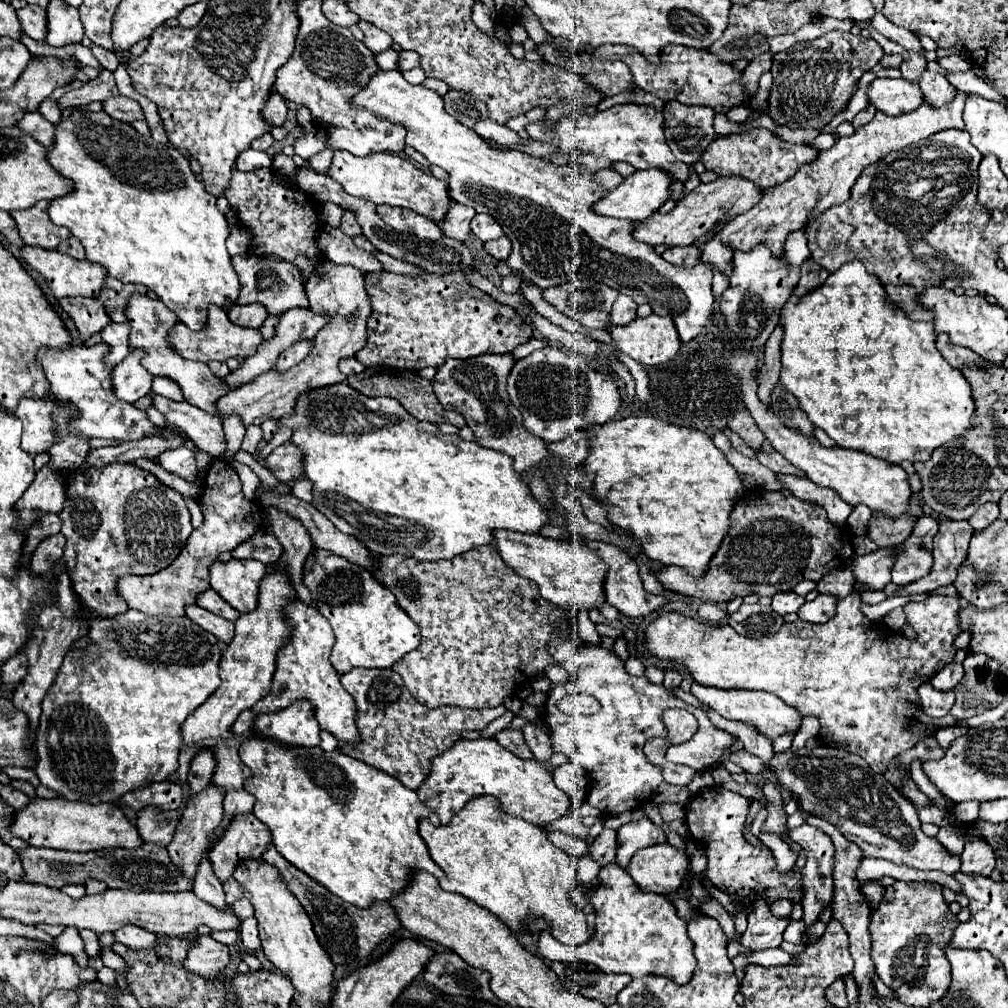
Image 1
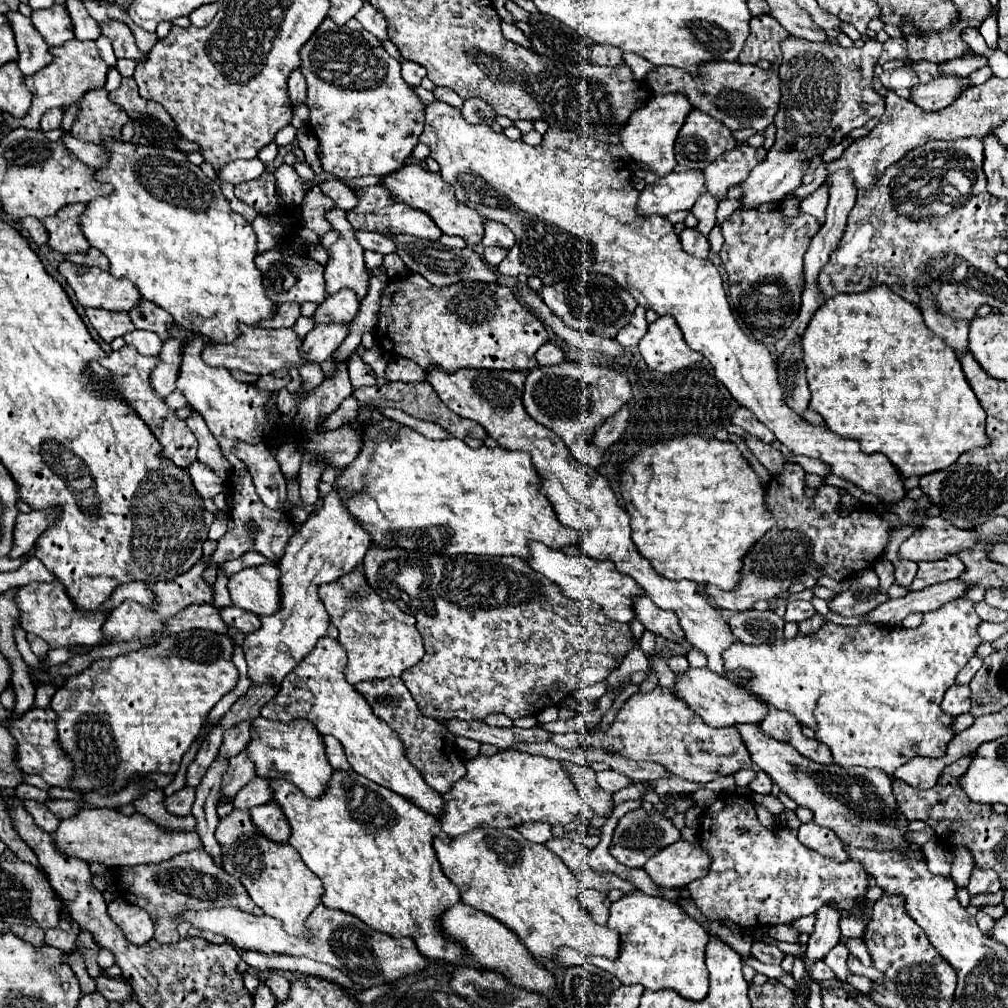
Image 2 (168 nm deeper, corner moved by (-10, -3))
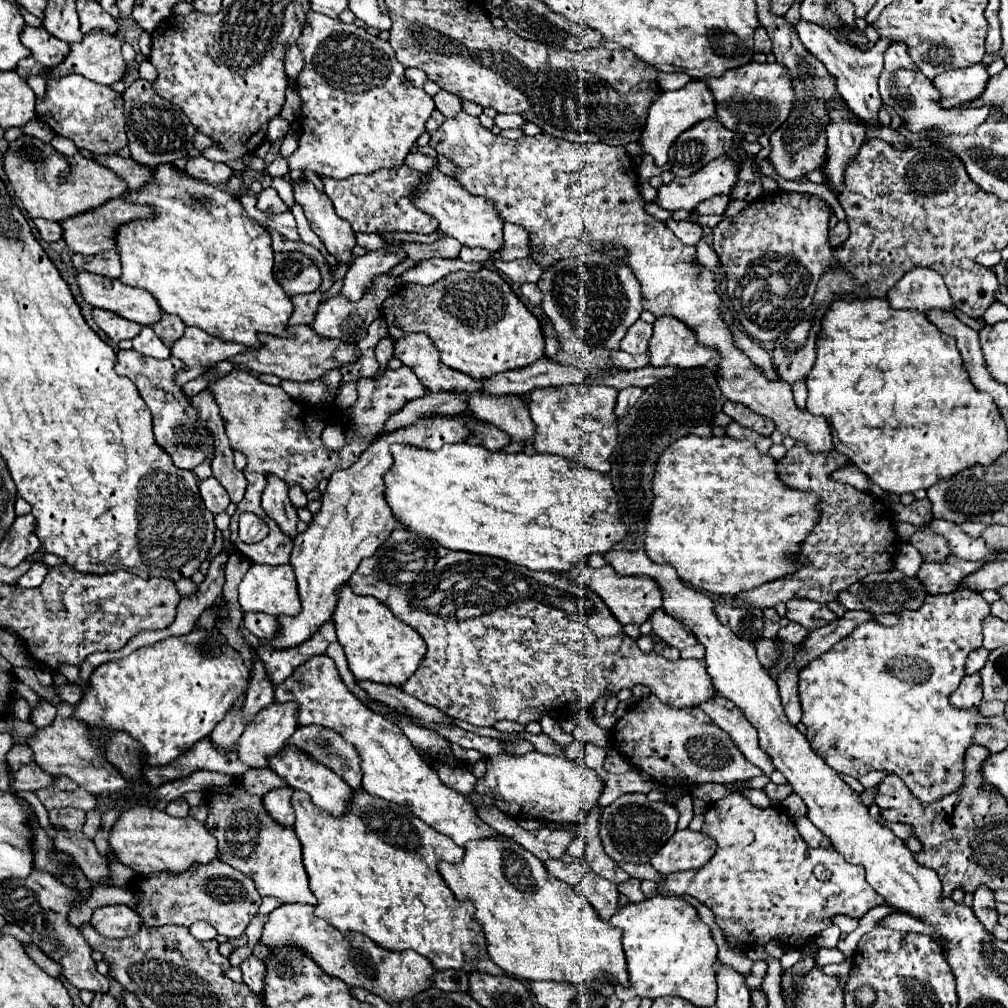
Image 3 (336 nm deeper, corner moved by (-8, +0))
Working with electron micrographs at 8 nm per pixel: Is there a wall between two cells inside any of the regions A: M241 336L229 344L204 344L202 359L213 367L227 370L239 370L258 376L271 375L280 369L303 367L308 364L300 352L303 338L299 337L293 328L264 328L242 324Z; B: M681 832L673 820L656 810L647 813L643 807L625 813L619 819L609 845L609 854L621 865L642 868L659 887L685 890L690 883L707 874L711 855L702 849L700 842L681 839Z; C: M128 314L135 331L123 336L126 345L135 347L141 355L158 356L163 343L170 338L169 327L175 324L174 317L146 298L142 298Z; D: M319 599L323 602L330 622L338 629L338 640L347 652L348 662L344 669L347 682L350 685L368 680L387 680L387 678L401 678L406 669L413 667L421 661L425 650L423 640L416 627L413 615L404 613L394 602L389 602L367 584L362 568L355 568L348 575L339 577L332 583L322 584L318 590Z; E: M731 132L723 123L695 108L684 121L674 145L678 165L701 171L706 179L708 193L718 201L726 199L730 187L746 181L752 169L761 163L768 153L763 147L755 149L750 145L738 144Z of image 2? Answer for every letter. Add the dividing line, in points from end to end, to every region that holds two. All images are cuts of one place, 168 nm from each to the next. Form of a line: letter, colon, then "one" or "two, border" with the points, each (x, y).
A: one
B: two, border (679, 837), (671, 844), (661, 848), (642, 868)
C: two, border (135, 328), (150, 330), (164, 341)
D: one
E: two, border (738, 144), (717, 156), (702, 172)

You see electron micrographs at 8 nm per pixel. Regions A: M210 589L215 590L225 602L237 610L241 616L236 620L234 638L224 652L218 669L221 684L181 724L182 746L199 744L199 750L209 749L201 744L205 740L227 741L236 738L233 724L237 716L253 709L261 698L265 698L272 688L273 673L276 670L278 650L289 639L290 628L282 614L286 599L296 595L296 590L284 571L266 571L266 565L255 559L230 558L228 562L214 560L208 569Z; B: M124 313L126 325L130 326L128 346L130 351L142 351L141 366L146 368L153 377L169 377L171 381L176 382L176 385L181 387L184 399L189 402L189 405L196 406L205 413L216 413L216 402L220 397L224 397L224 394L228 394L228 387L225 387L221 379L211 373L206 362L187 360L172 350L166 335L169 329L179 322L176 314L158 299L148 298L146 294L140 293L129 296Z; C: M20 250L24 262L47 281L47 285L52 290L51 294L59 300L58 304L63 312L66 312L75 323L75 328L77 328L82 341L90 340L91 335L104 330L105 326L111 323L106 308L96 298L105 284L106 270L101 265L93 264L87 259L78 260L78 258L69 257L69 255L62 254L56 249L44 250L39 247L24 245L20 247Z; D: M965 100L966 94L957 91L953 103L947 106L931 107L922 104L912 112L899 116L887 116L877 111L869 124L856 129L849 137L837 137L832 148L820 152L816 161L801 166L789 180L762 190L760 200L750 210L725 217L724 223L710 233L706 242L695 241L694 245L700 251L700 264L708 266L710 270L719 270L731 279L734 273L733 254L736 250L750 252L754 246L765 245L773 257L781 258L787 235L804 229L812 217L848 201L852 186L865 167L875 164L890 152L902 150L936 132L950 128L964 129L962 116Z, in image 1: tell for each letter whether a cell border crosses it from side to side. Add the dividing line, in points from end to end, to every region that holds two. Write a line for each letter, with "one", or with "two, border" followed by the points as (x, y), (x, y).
A: two, border (267, 572), (260, 581), (256, 606), (251, 611), (241, 615)
B: one
C: two, border (95, 297), (64, 296), (58, 299)
D: one

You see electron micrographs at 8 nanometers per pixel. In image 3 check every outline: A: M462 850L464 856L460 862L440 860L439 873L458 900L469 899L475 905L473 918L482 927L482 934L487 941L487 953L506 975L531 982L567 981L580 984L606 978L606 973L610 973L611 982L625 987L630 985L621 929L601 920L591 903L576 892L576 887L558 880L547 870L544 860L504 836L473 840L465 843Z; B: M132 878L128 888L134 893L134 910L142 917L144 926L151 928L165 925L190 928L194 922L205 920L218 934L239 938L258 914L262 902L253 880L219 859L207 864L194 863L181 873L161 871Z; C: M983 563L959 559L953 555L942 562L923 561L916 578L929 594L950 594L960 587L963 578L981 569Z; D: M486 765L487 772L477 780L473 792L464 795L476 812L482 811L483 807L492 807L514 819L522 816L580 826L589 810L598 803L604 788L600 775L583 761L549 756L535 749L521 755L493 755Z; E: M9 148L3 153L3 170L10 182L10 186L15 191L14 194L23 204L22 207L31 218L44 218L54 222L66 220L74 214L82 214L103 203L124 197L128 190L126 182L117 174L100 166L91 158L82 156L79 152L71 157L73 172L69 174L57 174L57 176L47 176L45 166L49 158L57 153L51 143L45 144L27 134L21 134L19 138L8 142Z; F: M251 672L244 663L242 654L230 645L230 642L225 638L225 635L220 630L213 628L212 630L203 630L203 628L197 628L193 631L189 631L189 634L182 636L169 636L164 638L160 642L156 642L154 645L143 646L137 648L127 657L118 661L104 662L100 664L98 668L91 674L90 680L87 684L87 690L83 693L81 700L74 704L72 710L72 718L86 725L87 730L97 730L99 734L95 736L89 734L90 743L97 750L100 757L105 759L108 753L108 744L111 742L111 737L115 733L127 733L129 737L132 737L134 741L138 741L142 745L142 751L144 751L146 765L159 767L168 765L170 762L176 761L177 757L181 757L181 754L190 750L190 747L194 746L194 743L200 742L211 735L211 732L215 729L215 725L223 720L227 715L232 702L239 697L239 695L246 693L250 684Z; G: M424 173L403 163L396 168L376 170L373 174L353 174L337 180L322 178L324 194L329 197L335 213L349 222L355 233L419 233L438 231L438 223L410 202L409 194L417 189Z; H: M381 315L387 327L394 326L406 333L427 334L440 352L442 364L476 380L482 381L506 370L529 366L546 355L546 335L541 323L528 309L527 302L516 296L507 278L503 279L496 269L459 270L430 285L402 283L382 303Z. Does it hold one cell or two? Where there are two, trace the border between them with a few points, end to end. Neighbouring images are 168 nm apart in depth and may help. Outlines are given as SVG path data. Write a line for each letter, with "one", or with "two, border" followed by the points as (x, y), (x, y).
A: one
B: one
C: one
D: one
E: one
F: one
G: one
H: one

